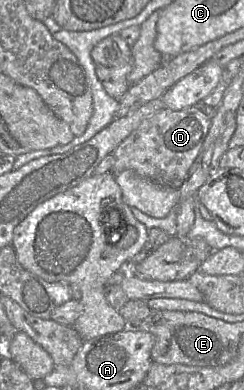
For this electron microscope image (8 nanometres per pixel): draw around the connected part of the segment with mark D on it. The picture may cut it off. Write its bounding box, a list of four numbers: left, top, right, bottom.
[111,106,211,189]

